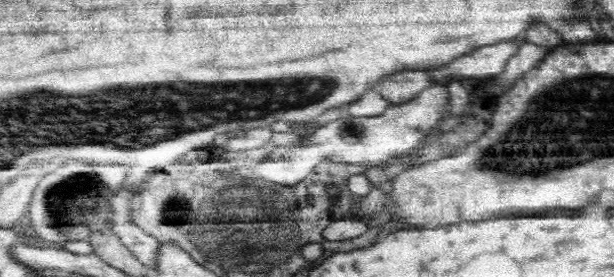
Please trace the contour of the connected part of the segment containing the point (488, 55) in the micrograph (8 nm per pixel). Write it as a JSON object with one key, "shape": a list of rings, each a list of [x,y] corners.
{"shape":[[[516,41],[480,47],[471,54],[448,61],[438,68],[423,70],[422,73],[425,73],[430,83],[442,85],[446,85],[446,81],[461,81],[468,78],[473,82],[488,81],[504,70],[505,64],[517,53],[518,48],[519,44]]]}

